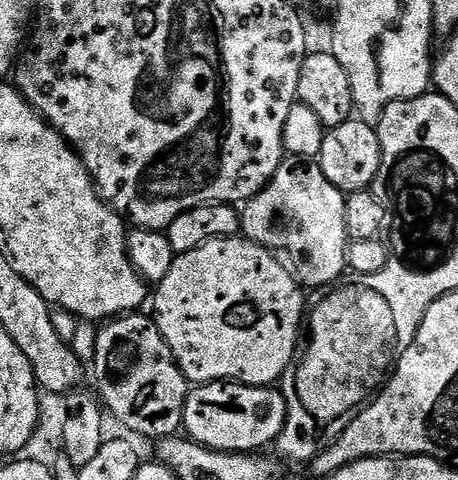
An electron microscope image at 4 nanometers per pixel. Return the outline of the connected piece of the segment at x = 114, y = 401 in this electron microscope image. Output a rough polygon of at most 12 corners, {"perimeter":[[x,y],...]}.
{"perimeter":[[156,321],[97,331],[95,394],[145,438],[182,429],[191,383]]}

